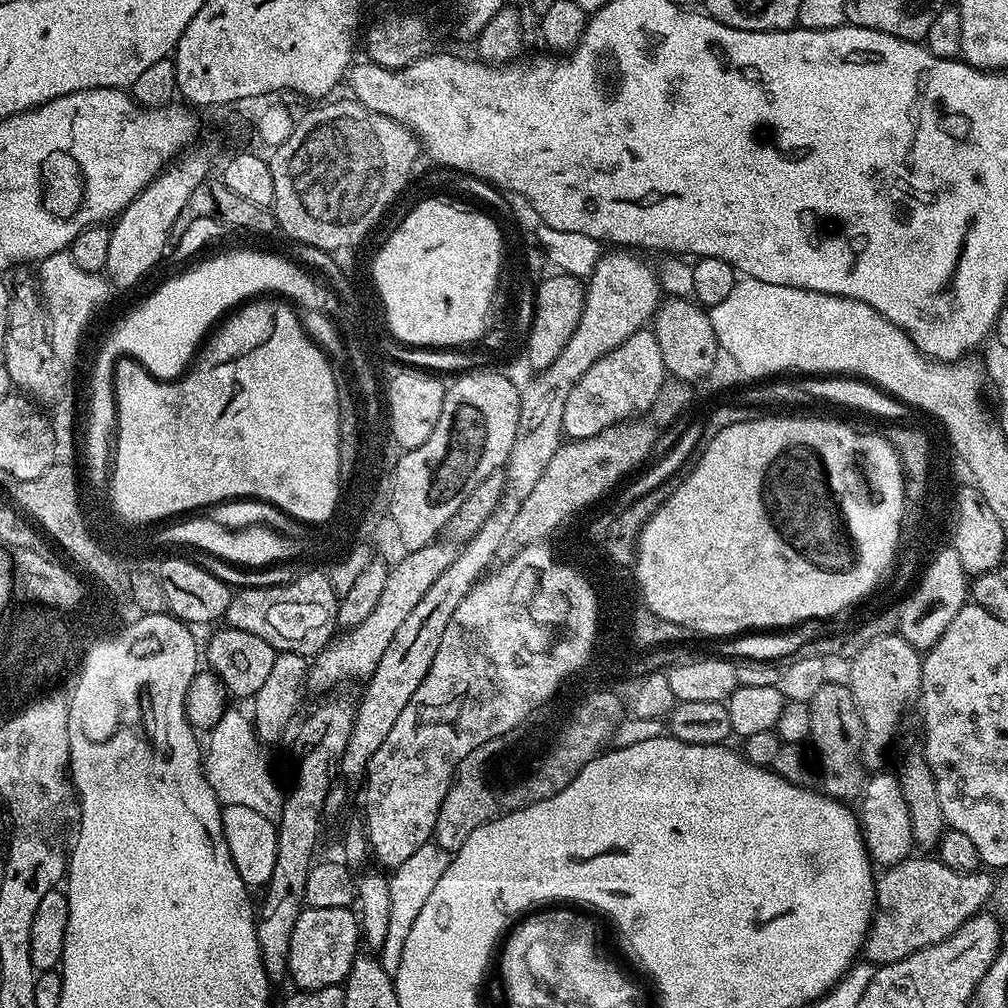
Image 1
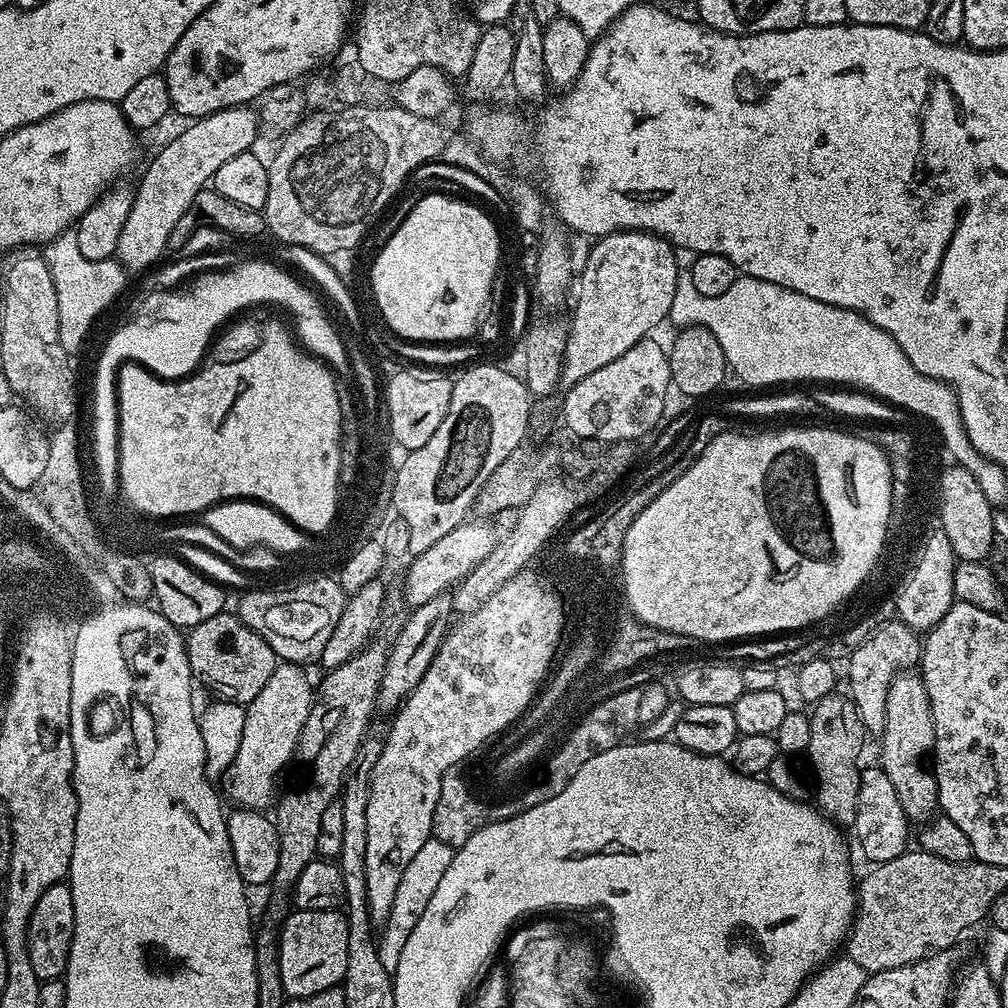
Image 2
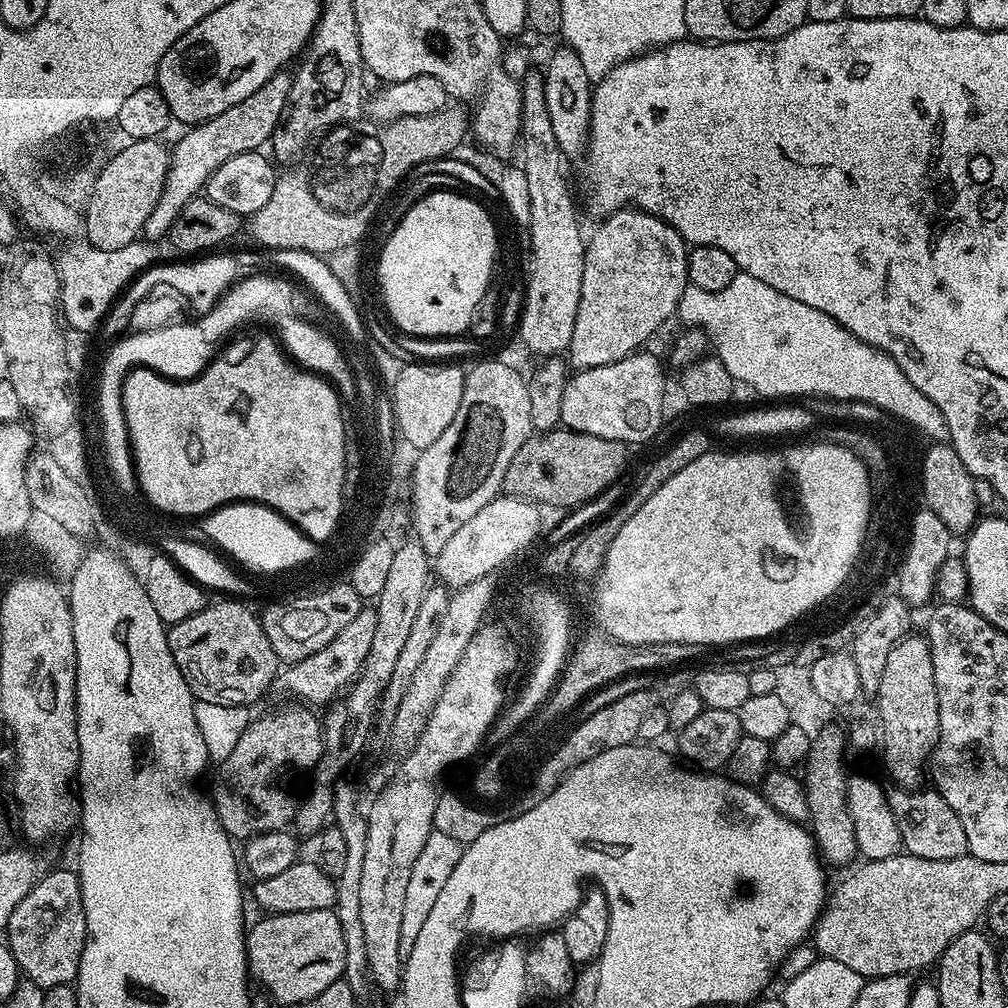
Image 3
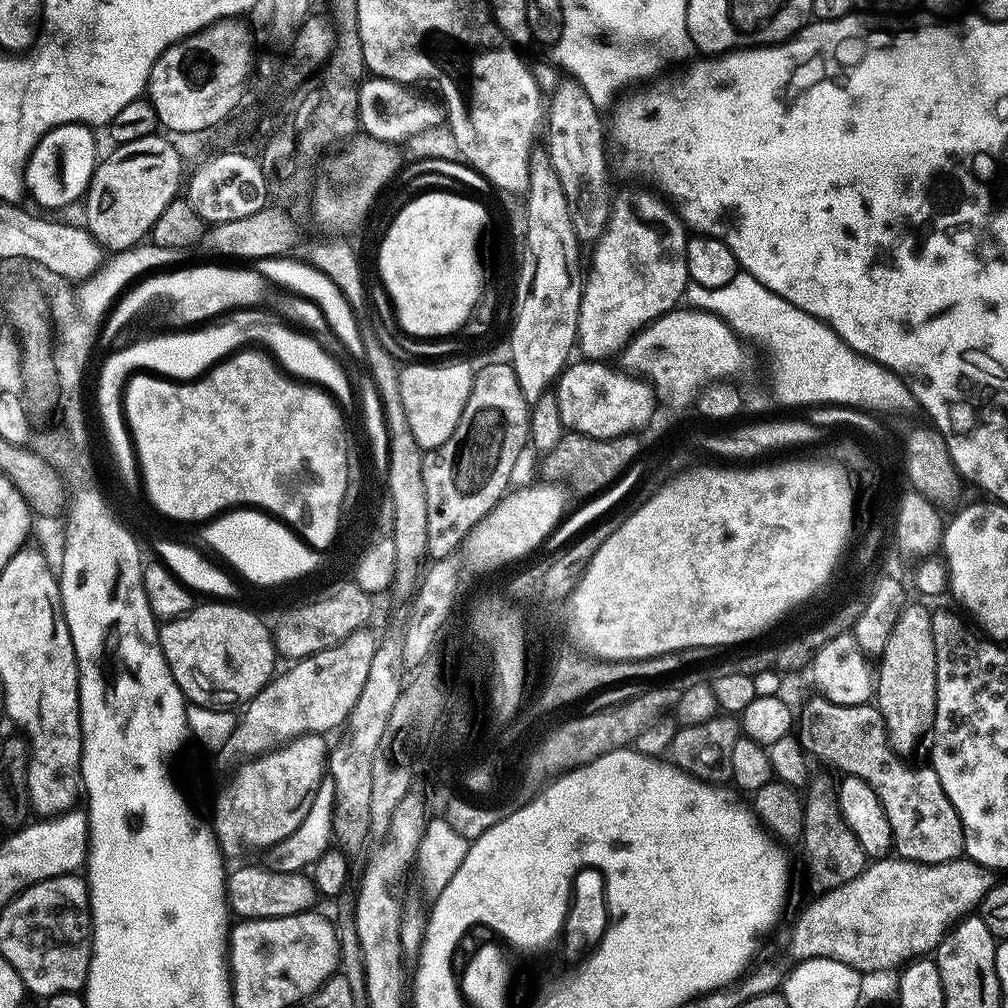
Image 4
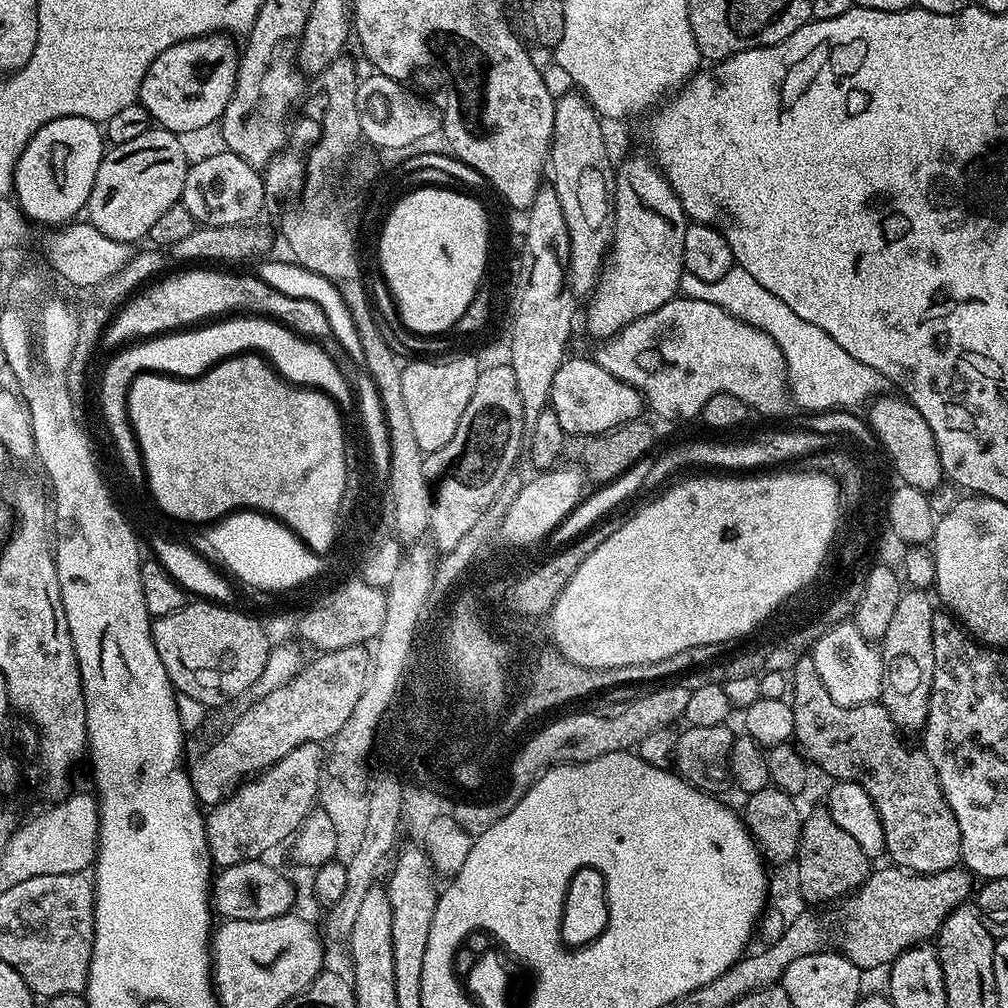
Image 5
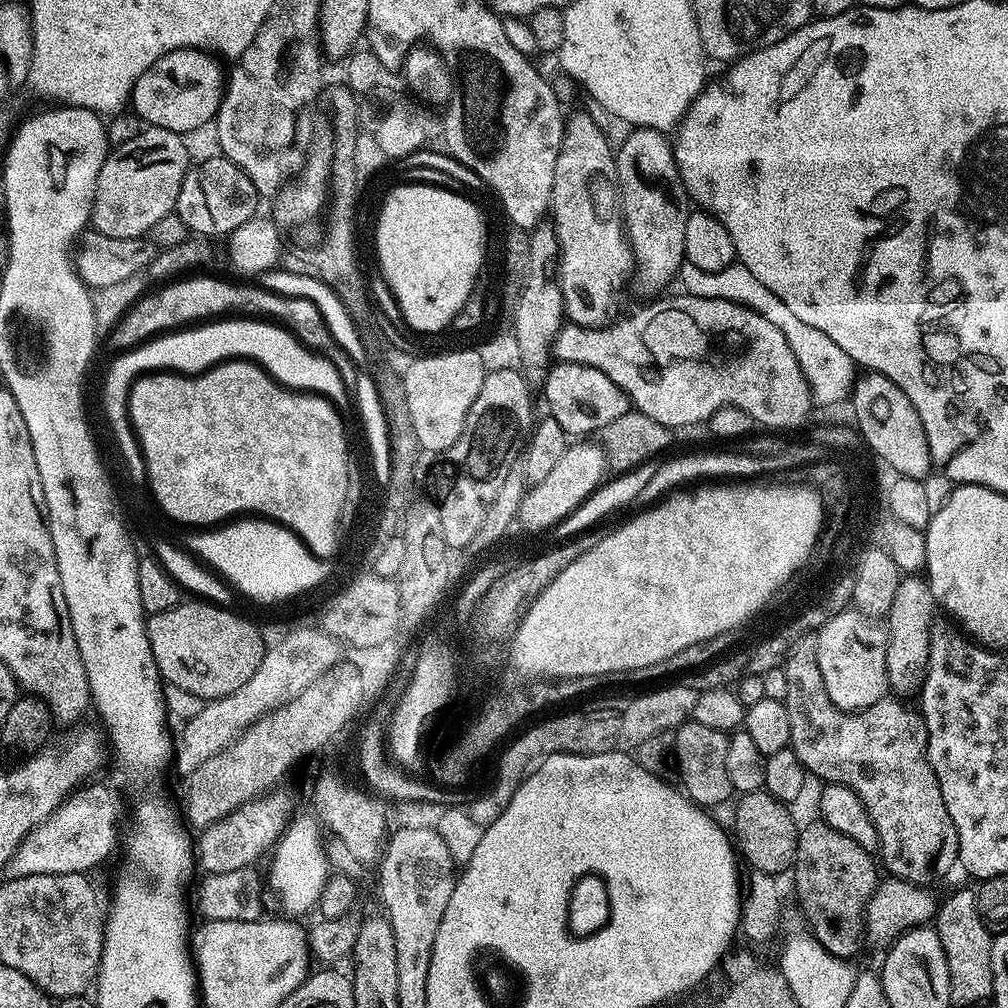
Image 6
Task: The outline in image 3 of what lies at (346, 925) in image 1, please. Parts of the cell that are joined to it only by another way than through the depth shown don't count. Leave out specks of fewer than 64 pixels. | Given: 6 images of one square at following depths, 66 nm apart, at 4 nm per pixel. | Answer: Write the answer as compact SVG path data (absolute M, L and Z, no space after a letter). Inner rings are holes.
M333 909L272 914L266 919L269 920L258 921L246 932L248 975L255 983L257 980L268 987L267 995L277 1005L294 1006L306 1002L343 977L346 943Z

